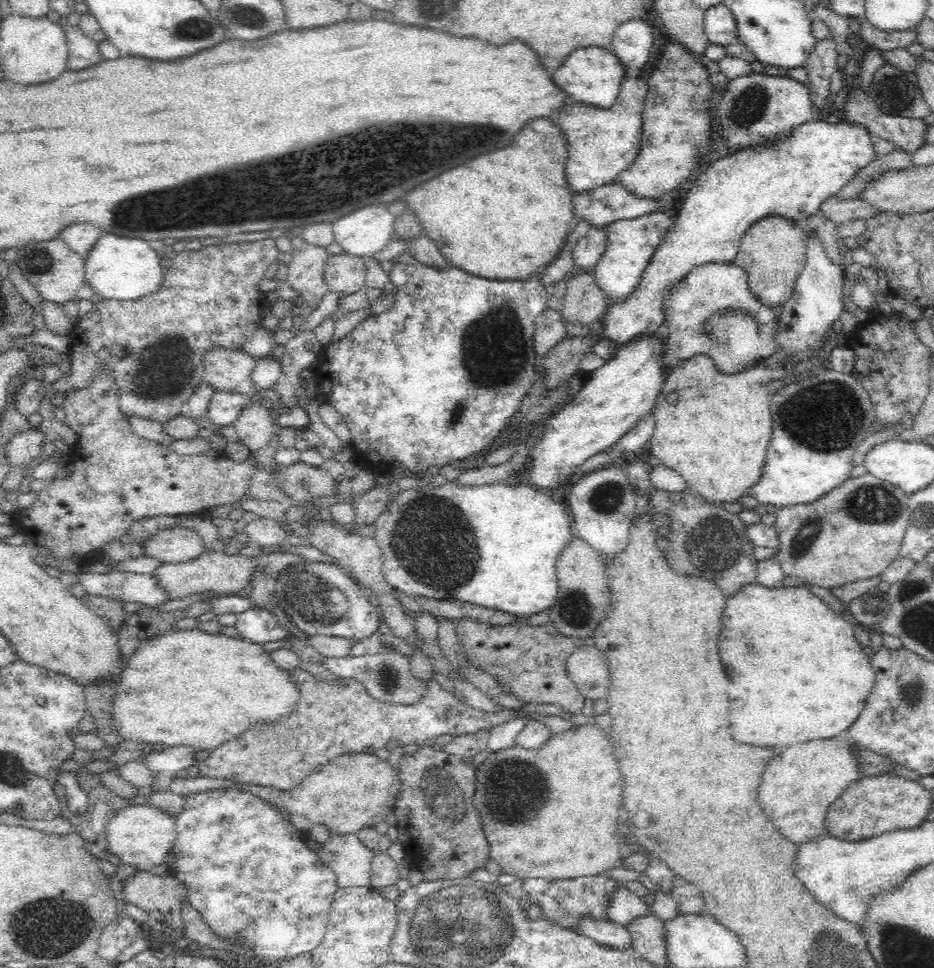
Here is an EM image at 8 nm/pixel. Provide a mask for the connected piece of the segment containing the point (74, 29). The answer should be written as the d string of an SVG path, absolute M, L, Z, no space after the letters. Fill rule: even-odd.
M64 25L66 30L66 43L68 43L68 68L70 70L84 70L88 66L98 64L100 49L98 43L90 40L77 26Z

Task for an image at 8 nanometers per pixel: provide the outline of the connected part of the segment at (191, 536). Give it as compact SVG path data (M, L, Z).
M172 527L158 530L141 545L146 557L163 563L179 563L198 558L206 553L202 537L193 529Z

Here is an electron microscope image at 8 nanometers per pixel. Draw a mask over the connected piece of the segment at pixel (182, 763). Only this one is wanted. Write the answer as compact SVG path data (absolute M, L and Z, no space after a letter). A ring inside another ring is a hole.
M160 747L143 755L140 759L150 771L171 778L175 773L197 765L195 753L190 747Z

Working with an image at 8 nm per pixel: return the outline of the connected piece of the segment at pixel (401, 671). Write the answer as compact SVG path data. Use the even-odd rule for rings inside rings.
M400 652L386 654L364 654L361 656L328 657L322 661L322 666L340 678L351 678L359 682L365 691L378 702L385 704L414 704L426 694L426 683L416 678L410 670L411 658Z

